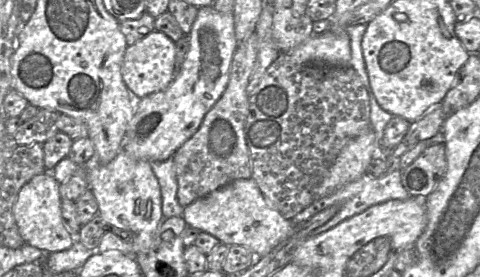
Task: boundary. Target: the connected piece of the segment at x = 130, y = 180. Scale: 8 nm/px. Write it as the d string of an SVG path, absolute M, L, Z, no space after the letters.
M124 148L108 163L102 164L89 160L85 164L76 164L68 157L61 159L51 173L59 183L63 183L79 167L84 167L89 189L98 203L98 214L104 222L105 233L98 247L98 252L120 251L133 256L147 249L165 219L162 215L162 197L159 182L153 173L151 163L136 159Z

